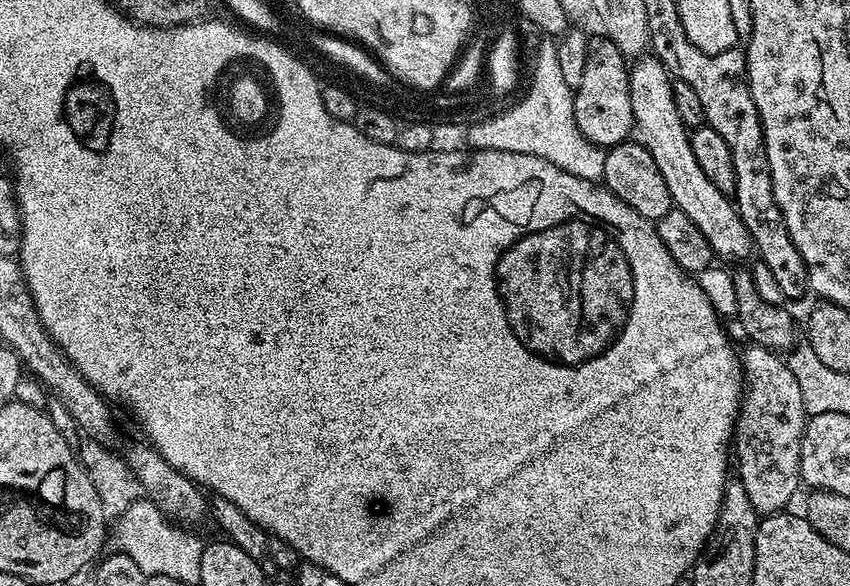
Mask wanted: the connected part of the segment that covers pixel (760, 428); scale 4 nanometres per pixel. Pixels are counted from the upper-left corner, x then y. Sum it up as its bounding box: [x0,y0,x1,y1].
[734,343,809,514]

